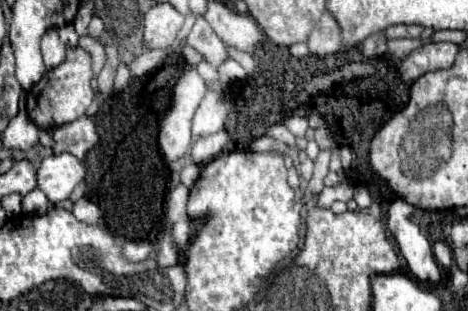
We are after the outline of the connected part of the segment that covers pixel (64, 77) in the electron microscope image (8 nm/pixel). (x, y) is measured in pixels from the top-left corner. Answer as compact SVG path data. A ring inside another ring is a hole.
M81 47L67 49L67 61L45 73L43 79L37 85L33 85L33 89L27 93L29 117L41 127L59 127L77 121L95 99L95 91L91 89L91 75L93 69L89 53Z

